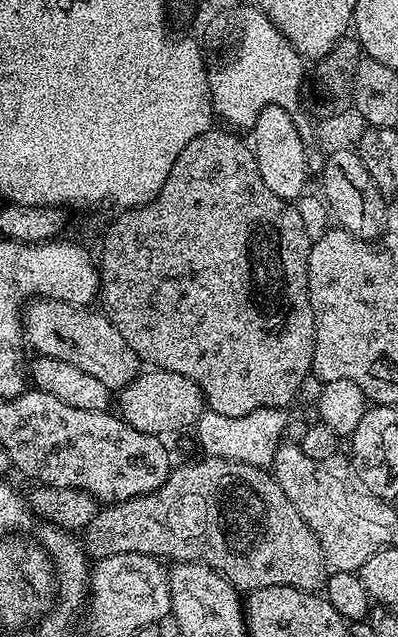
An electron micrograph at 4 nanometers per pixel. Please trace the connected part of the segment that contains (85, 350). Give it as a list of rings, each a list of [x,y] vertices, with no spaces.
[[[37,298],[26,303],[21,317],[23,341],[30,349],[31,346],[35,349],[36,355],[74,364],[89,372],[89,376],[101,380],[101,384],[113,392],[124,390],[141,372],[141,359],[137,352],[125,344],[121,332],[117,332],[107,315],[98,309],[58,302],[55,298]]]

